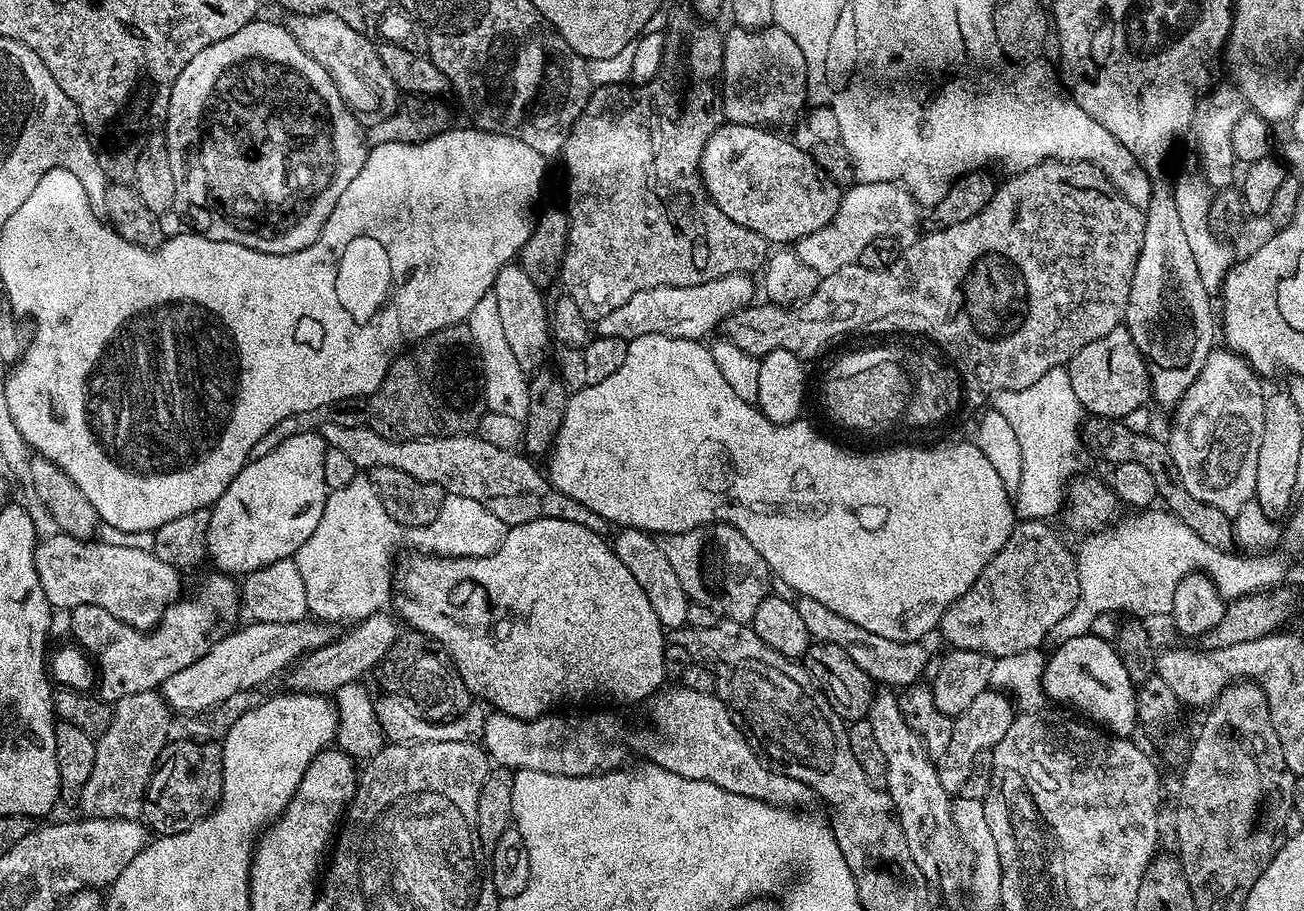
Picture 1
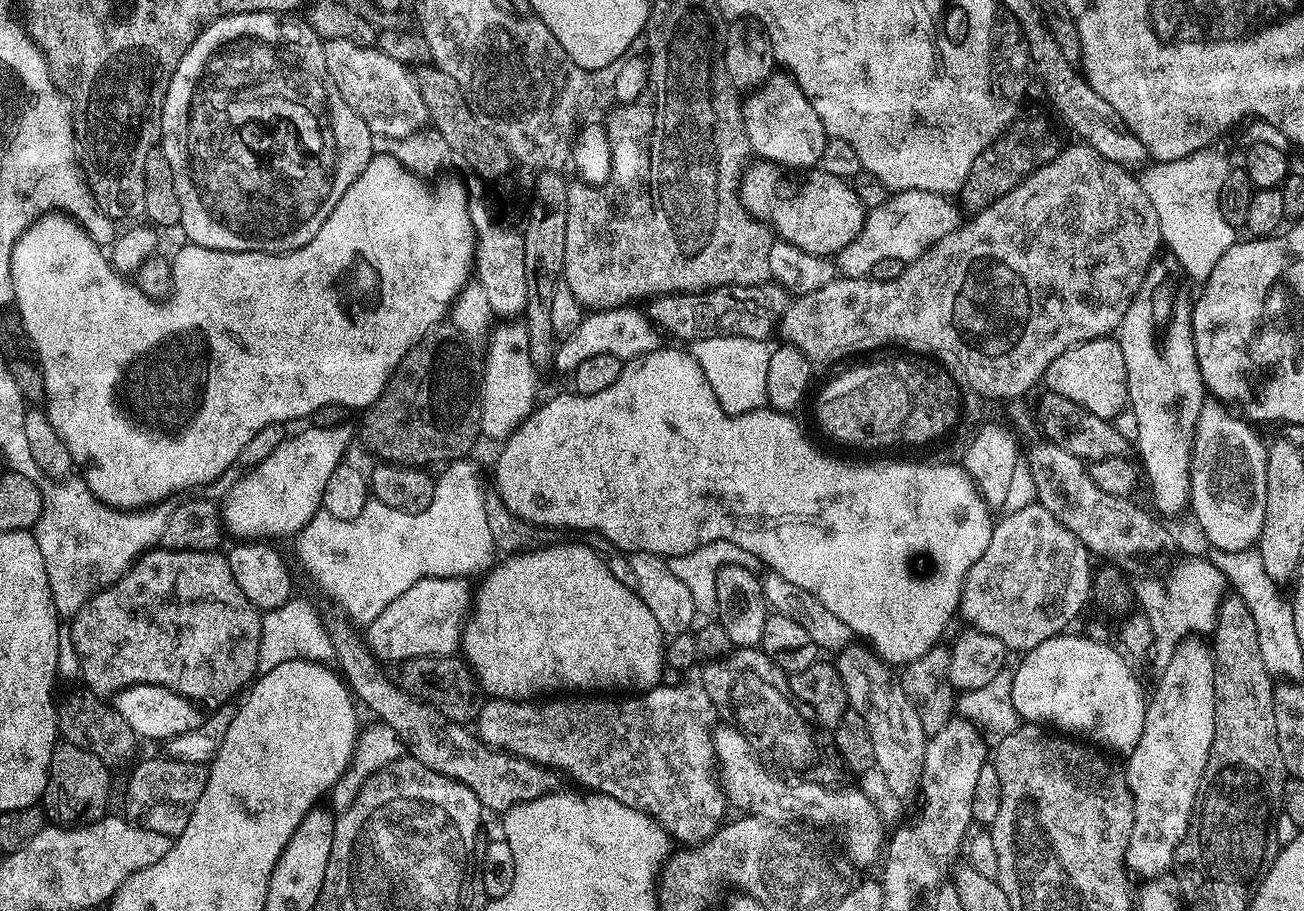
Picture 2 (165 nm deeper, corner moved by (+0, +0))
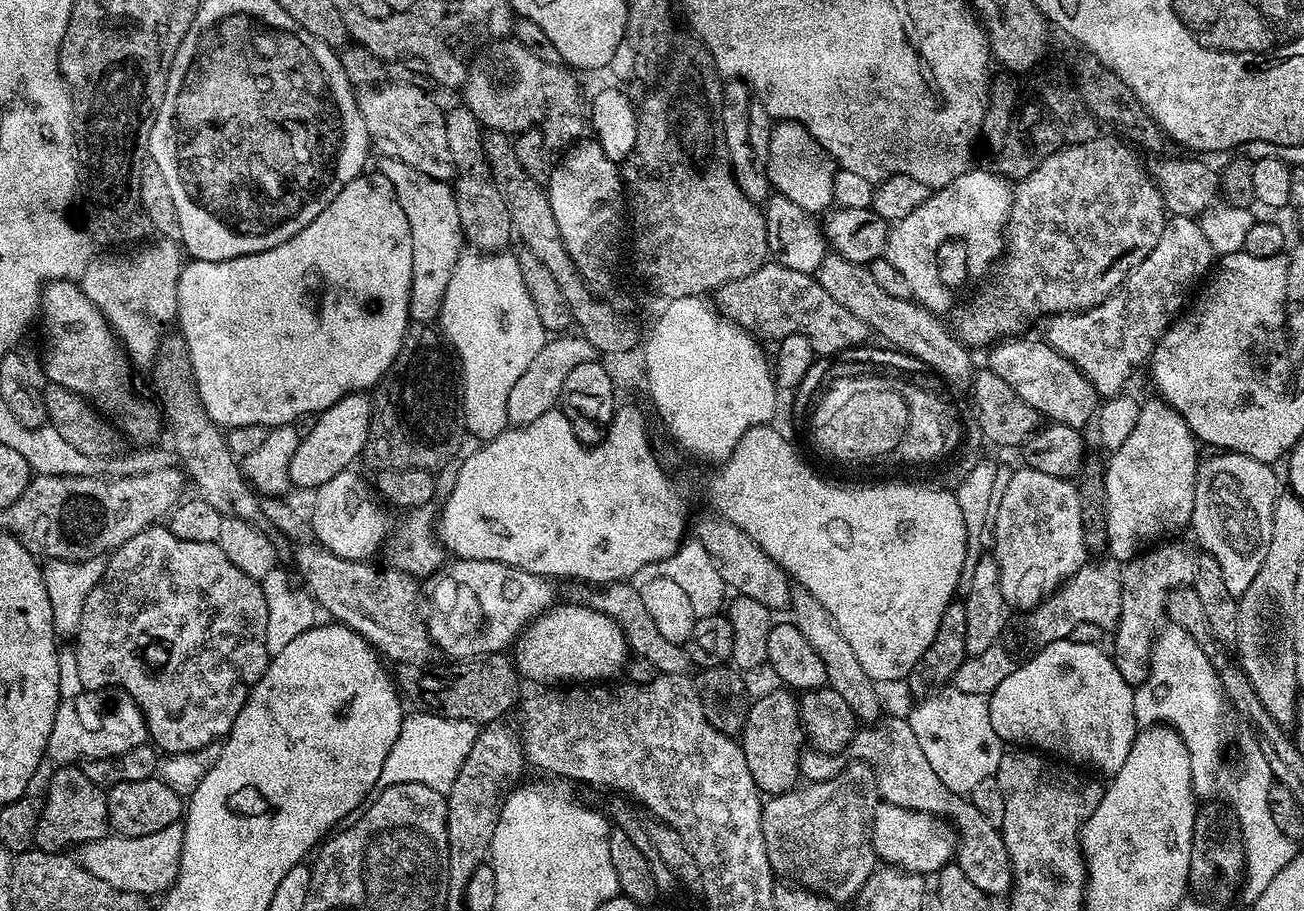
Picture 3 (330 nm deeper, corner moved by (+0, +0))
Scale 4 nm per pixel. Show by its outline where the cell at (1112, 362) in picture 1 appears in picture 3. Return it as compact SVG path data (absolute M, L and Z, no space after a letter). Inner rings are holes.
M1005 338L989 351L993 352L988 356L987 371L1002 378L1002 382L1006 382L1006 386L1010 386L1010 390L1014 390L1014 394L1018 394L1018 398L1022 398L1022 402L1034 406L1034 410L1047 421L1053 424L1065 424L1071 428L1087 429L1087 424L1093 423L1098 409L1098 397L1092 383L1077 370L1075 364L1069 362L1063 354L1056 351L1043 339L1040 339L1041 341L1016 339L1020 338Z

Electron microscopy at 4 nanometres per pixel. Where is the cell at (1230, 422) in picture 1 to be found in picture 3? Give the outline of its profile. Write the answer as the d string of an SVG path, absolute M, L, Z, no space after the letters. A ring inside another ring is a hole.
M1223 450L1212 454L1209 460L1201 459L1196 469L1190 528L1196 531L1199 547L1222 566L1226 590L1237 598L1254 582L1262 562L1266 562L1266 550L1270 550L1272 515L1278 495L1276 470L1246 454Z

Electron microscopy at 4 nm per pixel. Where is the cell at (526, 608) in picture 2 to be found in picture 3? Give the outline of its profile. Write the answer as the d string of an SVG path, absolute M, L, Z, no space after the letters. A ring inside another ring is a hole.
M559 604L536 617L516 637L514 659L521 677L533 680L536 686L560 686L565 682L584 686L589 682L608 682L615 672L623 673L630 653L624 632L615 619L596 608Z

